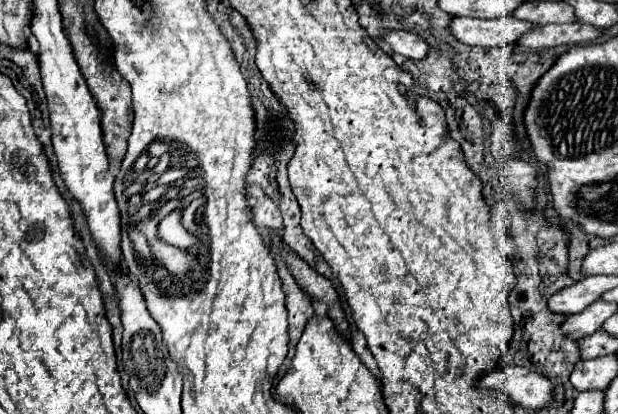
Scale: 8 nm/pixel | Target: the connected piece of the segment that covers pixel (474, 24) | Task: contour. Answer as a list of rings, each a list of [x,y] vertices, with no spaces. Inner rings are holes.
[[[504,16],[494,20],[454,18],[450,28],[452,34],[468,46],[492,48],[492,46],[508,46],[518,42],[526,32],[534,28],[534,24],[518,20],[514,16]]]

